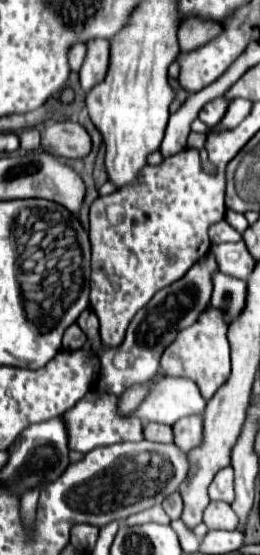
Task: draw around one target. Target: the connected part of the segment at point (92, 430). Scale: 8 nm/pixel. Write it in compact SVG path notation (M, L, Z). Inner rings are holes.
M95 388L77 402L75 408L67 410L63 414L69 430L69 448L77 452L91 452L93 448L99 446L111 446L117 442L141 442L143 440L143 426L141 420L131 416L131 418L121 418L117 414L117 396L109 394L97 394Z

